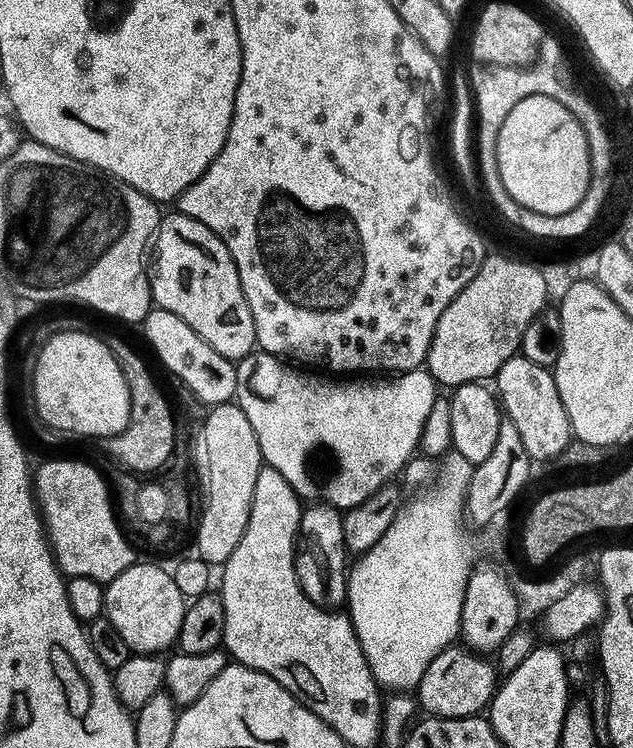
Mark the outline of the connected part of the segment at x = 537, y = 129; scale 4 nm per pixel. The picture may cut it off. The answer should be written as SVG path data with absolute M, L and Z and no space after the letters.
M533 92L530 98L522 98L498 132L496 150L502 186L526 210L551 216L575 212L588 195L592 172L587 134L555 95Z

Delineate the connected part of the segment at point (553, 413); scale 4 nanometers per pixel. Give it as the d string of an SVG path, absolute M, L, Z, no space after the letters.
M523 354L510 357L497 370L494 377L494 392L500 401L503 415L518 430L522 443L526 445L526 454L533 461L550 462L574 437L570 418L566 414L566 406L562 406L562 398L558 398L558 386L552 368L543 368L538 362L530 362Z

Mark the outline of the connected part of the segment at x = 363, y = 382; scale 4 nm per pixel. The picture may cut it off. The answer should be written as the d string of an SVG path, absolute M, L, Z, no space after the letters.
M259 350L249 352L236 364L234 403L240 407L242 414L246 414L251 428L254 429L254 438L258 438L263 463L267 467L278 470L278 474L282 474L282 478L286 478L286 482L290 482L290 486L295 490L301 501L332 504L341 510L358 506L362 502L366 502L366 498L370 498L370 494L374 494L379 488L383 488L385 484L389 483L393 479L392 475L395 472L397 475L405 464L417 455L418 450L416 450L416 447L420 444L420 435L423 434L424 427L428 424L428 415L431 414L432 407L436 404L436 391L438 391L436 380L423 367L415 368L412 372L388 374L383 378L329 378L324 374L311 376L310 373L299 372L296 368L299 367L285 362L281 357L271 356L268 352Z

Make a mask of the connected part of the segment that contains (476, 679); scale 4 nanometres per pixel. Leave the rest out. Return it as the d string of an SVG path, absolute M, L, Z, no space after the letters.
M449 646L432 659L430 666L426 666L414 689L414 699L423 711L425 708L428 716L466 718L481 715L491 705L497 686L497 665L491 659L463 646Z

